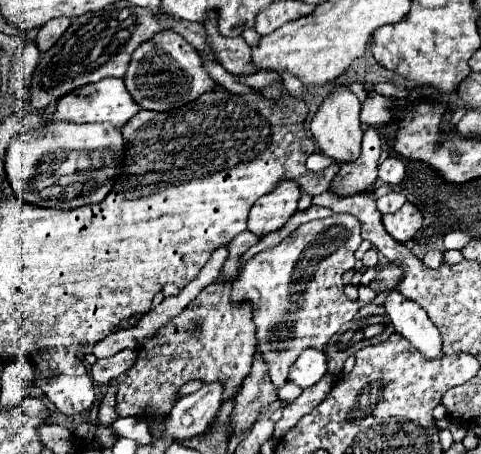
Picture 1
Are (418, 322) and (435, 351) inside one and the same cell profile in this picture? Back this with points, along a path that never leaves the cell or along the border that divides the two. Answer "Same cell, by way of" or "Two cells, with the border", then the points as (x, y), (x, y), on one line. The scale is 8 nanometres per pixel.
Same cell, by way of (423, 337)

